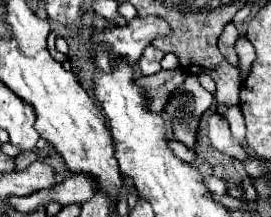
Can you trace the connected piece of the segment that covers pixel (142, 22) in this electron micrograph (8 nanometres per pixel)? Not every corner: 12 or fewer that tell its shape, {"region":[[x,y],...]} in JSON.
{"region":[[133,17],[125,27],[97,31],[93,41],[137,61],[169,25],[159,17]]}

